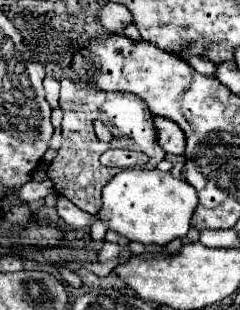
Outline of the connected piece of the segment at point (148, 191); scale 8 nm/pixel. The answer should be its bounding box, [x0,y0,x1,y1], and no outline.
[55,169,196,245]

